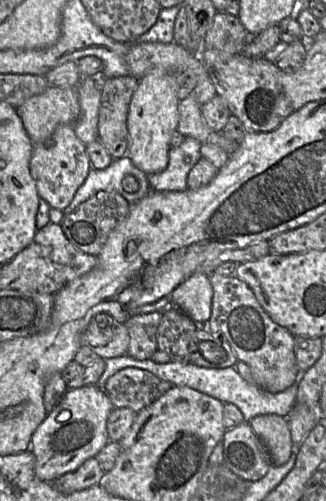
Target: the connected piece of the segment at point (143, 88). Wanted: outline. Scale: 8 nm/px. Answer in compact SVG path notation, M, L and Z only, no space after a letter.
M152 69L138 80L127 116L127 155L134 165L147 175L160 173L168 165L171 136L179 122L179 103L176 74L164 69Z

